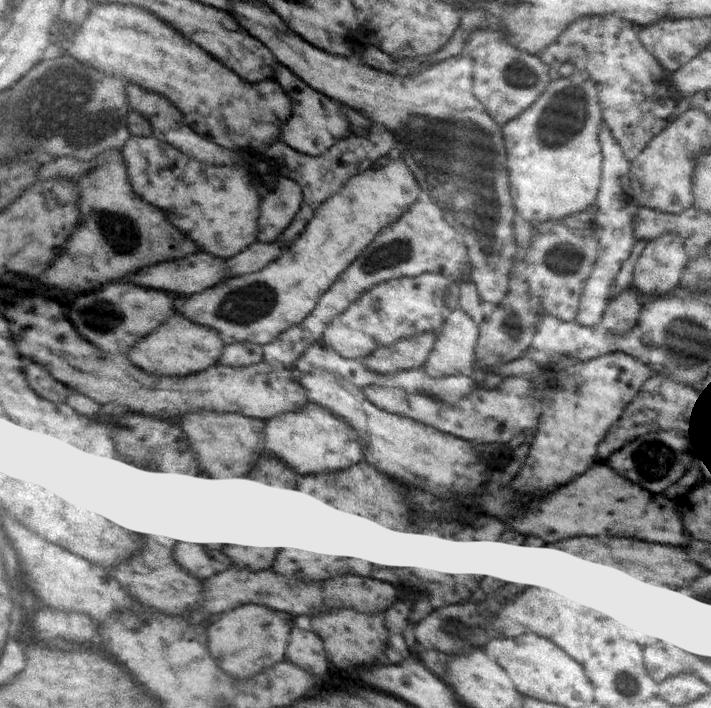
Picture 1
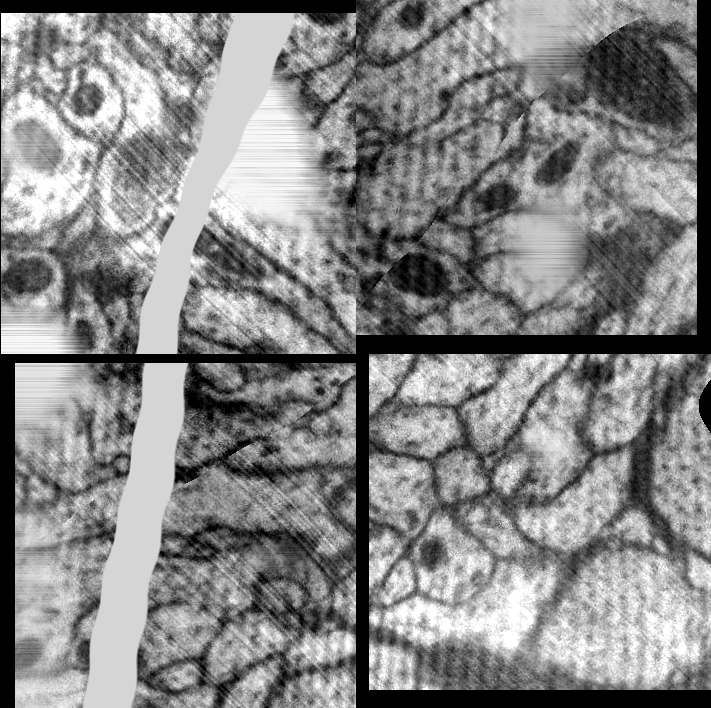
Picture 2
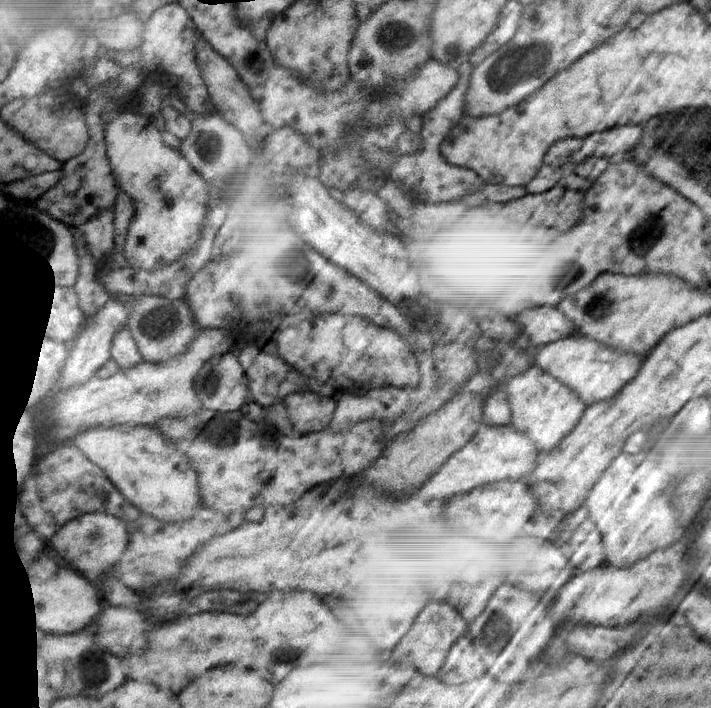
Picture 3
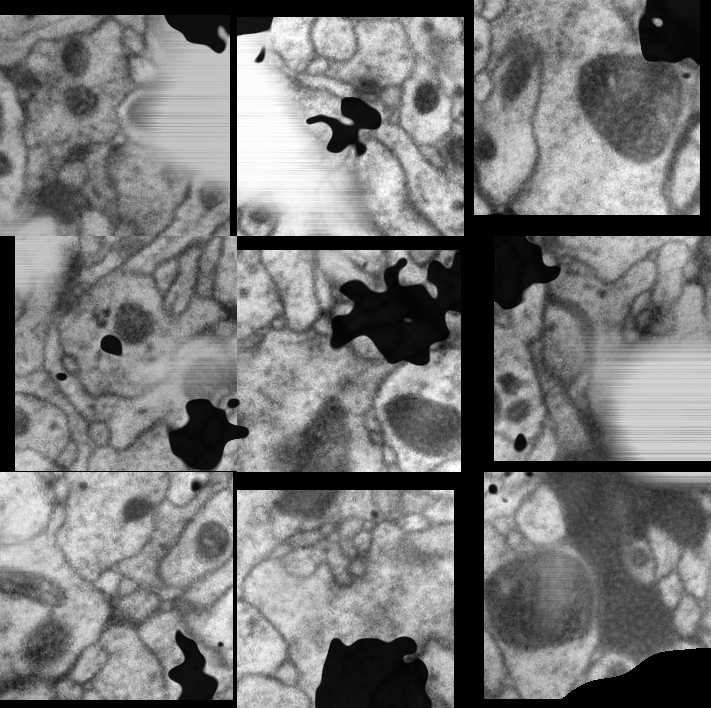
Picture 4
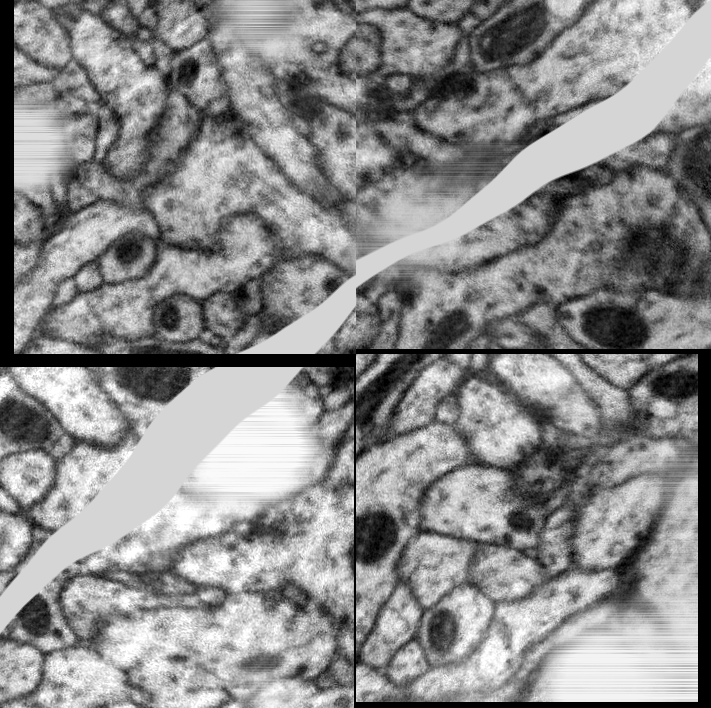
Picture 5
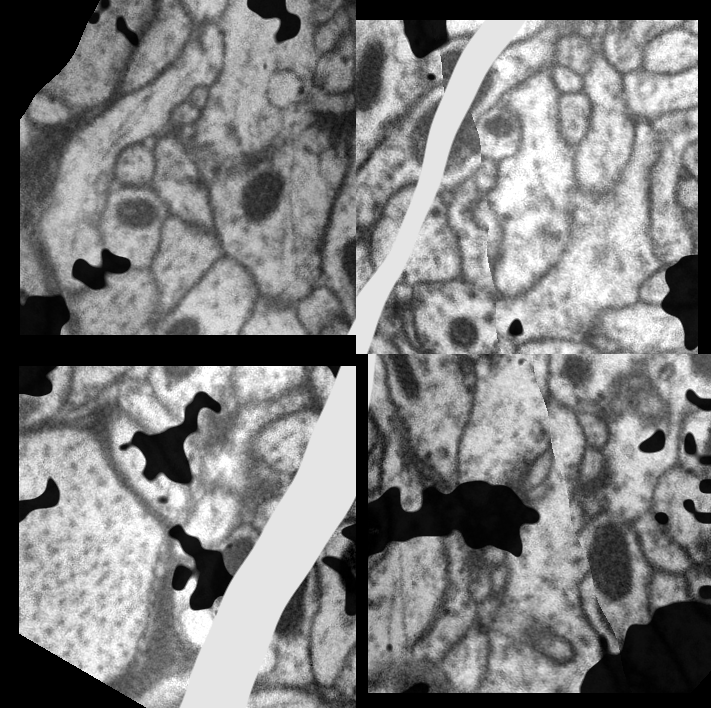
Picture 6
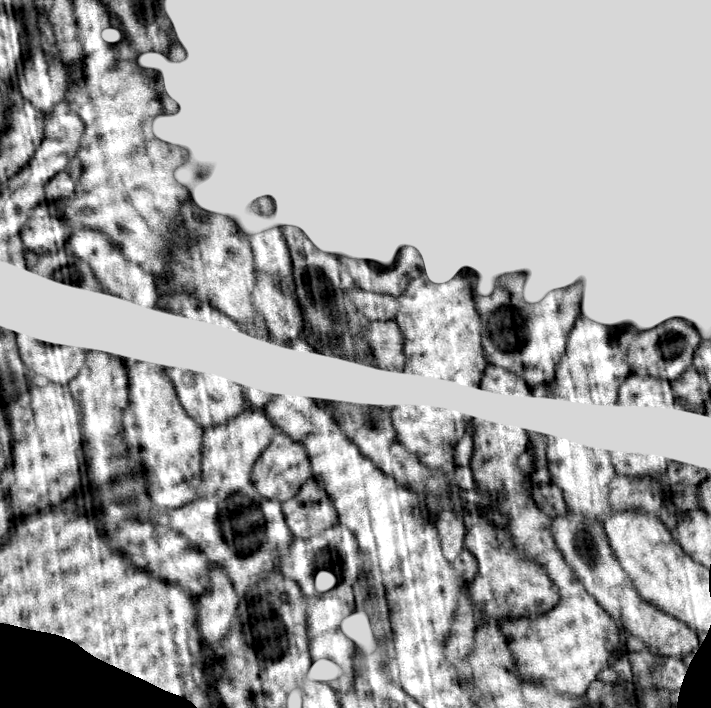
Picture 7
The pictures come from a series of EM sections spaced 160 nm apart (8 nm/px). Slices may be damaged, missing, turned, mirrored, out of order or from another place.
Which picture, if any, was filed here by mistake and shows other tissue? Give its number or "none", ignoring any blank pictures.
4

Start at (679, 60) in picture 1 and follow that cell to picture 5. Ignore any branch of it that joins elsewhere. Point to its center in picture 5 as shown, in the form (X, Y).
(37, 31)

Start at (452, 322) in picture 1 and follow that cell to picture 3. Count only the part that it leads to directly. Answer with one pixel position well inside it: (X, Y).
(308, 412)

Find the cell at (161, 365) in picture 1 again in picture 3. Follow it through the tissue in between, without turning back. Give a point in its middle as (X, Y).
(546, 411)

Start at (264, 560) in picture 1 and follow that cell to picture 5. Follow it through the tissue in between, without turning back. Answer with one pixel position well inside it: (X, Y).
(505, 574)

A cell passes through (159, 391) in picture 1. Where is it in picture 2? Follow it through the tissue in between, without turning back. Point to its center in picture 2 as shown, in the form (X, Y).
(447, 374)

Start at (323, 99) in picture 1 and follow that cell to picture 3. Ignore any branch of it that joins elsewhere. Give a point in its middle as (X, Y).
(425, 175)

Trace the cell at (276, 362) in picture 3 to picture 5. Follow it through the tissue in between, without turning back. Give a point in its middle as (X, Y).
(224, 316)

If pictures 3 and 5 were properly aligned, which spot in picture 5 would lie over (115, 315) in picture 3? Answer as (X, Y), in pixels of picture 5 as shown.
(87, 235)

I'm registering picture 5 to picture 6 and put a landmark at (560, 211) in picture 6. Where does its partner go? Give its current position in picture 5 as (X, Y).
(201, 226)

